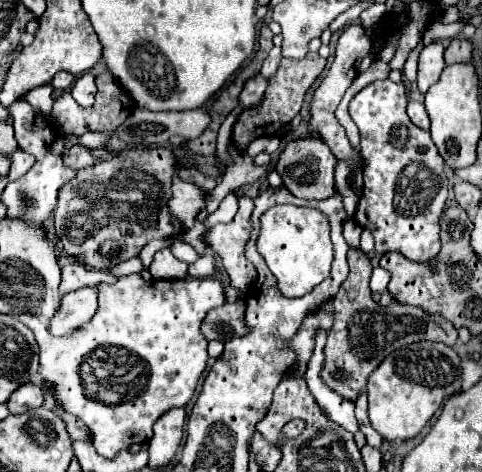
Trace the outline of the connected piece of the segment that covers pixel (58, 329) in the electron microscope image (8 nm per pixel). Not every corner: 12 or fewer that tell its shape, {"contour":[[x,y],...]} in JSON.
{"contour":[[96,288],[60,298],[48,320],[52,336],[64,336],[92,320]]}

